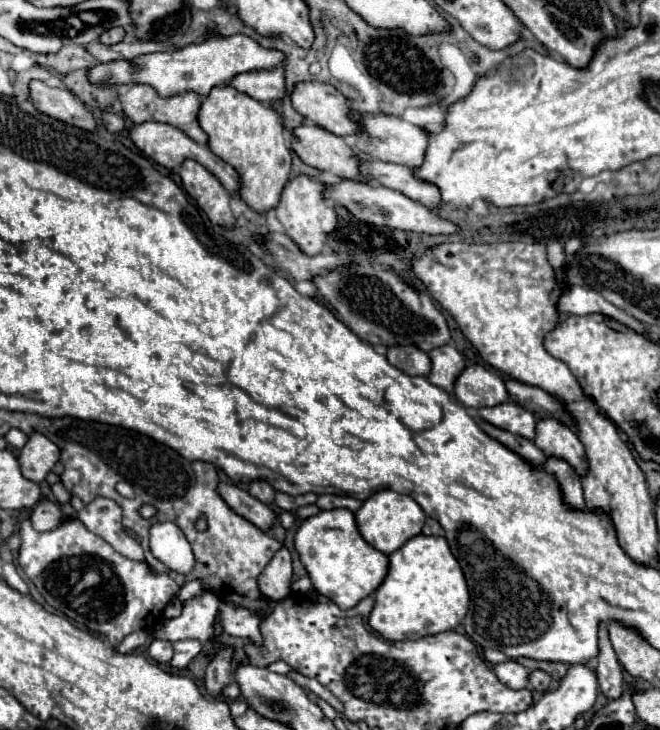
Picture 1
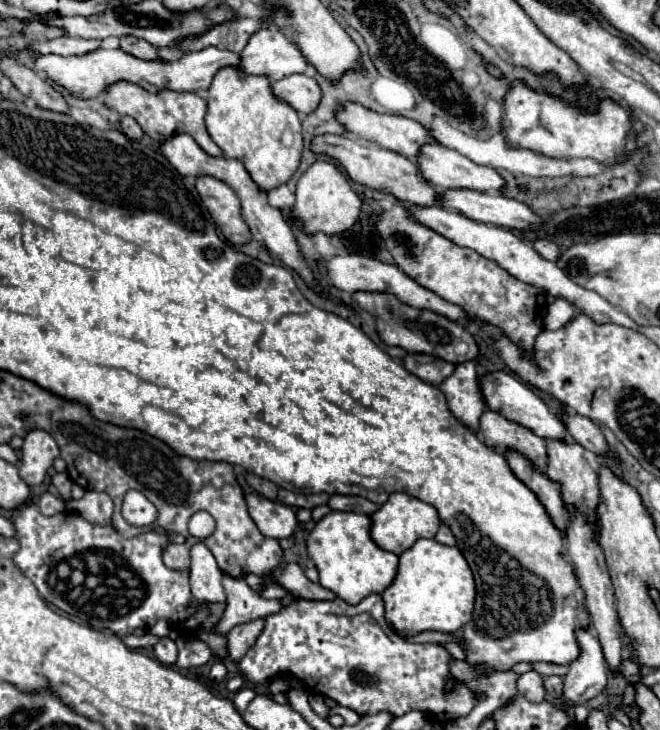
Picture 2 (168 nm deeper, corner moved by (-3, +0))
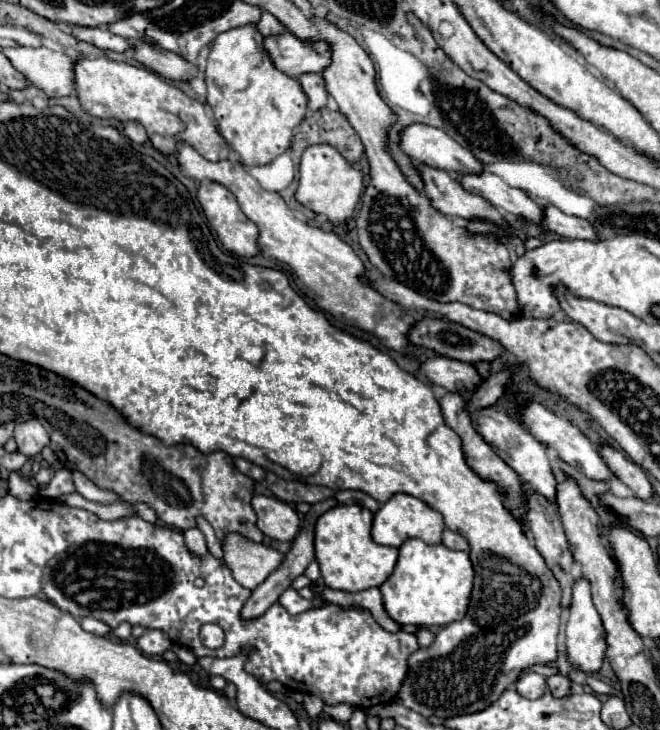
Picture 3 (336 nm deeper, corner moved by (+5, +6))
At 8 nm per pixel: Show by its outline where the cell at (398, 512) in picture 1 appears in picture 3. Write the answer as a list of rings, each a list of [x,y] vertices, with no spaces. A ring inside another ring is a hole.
[[[396,493],[390,501],[386,501],[380,511],[374,515],[374,525],[372,525],[372,537],[380,545],[390,545],[390,547],[400,547],[406,539],[422,539],[428,545],[438,545],[442,541],[442,531],[444,531],[444,521],[438,511],[428,507],[424,501]]]

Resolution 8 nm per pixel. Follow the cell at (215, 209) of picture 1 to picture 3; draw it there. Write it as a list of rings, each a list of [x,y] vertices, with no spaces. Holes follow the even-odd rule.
[[[202,181],[200,183],[200,189],[198,189],[198,201],[204,209],[204,215],[206,219],[210,221],[212,229],[216,231],[220,243],[230,251],[230,253],[236,253],[240,257],[254,257],[258,255],[258,227],[240,211],[238,203],[236,203],[236,197],[220,183],[214,183],[214,181]]]

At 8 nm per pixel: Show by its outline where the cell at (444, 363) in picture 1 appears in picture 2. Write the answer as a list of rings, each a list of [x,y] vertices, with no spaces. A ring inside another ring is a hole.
[[[472,361],[456,363],[456,369],[450,377],[440,383],[440,391],[448,399],[450,411],[470,429],[478,429],[478,419],[484,411],[480,391],[476,391],[476,367]]]

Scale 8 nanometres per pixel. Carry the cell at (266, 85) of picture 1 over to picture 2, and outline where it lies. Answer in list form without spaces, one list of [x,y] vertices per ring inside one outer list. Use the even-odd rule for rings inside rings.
[[[294,73],[280,81],[272,83],[272,93],[288,105],[292,105],[298,113],[310,113],[320,101],[320,87],[316,79],[306,73]]]

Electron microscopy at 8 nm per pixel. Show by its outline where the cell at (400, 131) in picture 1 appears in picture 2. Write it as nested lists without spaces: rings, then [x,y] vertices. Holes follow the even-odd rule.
[[[428,143],[420,147],[420,153],[412,159],[416,161],[416,165],[420,165],[420,173],[424,173],[424,177],[428,177],[428,181],[432,181],[432,185],[436,185],[436,189],[448,189],[448,187],[466,187],[466,189],[476,189],[476,191],[486,191],[486,189],[500,189],[504,185],[504,179],[490,167],[484,165],[476,165],[474,161],[470,161],[468,157],[464,157],[462,153],[458,153],[456,149],[450,149],[442,143]]]

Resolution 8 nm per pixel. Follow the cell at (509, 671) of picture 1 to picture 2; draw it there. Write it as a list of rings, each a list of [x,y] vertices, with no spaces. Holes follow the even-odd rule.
[[[528,671],[518,677],[518,695],[524,695],[528,701],[542,701],[544,693],[546,691],[544,691],[540,673]]]

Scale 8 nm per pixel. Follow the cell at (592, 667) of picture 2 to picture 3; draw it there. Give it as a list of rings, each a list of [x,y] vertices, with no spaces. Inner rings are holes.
[[[580,577],[574,587],[572,587],[572,605],[570,605],[570,615],[566,623],[566,649],[568,649],[568,661],[576,663],[580,671],[584,673],[596,673],[602,667],[604,661],[604,651],[606,651],[606,631],[602,625],[602,619],[592,603],[590,597],[590,583],[588,579]]]

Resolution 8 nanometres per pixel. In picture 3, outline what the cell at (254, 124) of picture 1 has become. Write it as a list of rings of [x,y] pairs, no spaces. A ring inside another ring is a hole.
[[[252,23],[228,29],[214,39],[206,65],[206,87],[222,137],[246,165],[268,165],[282,155],[290,145],[292,129],[308,111],[308,97],[298,79],[274,67],[264,49],[264,37]]]

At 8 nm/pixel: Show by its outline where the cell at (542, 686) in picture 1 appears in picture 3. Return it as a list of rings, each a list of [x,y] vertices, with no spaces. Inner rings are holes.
[[[552,675],[548,677],[548,689],[554,697],[566,697],[570,695],[570,679],[564,675]]]

